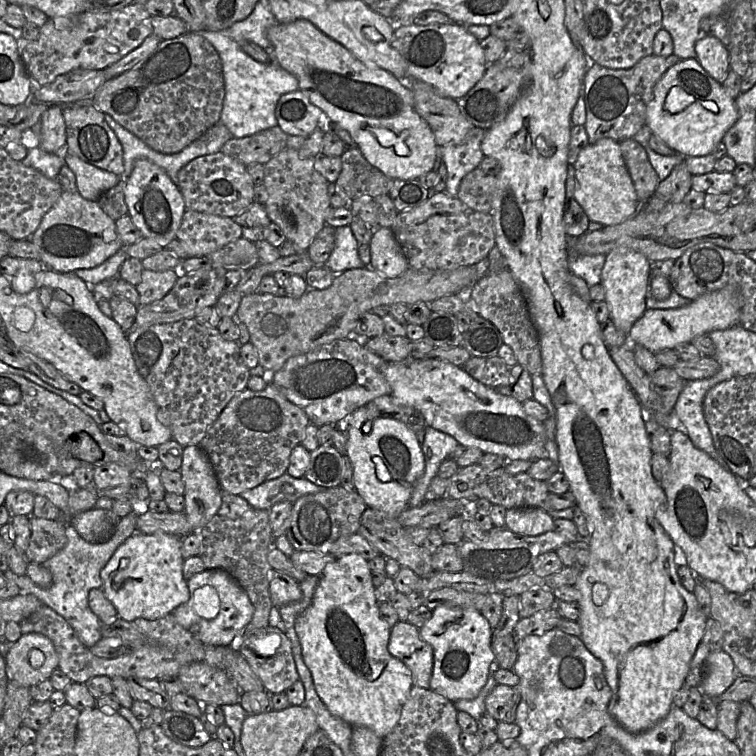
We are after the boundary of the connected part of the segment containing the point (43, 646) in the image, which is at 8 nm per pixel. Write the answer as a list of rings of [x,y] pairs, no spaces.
[[[39,633],[23,634],[8,646],[5,654],[5,671],[8,682],[33,687],[49,680],[57,670],[59,657],[53,642]]]

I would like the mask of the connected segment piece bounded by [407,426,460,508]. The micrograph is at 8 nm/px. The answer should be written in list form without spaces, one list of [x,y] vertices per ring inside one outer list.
[[[431,427],[425,428],[424,439],[421,443],[425,457],[425,468],[419,478],[407,508],[420,506],[427,500],[427,490],[431,480],[437,476],[441,463],[458,447],[459,442],[452,436]]]

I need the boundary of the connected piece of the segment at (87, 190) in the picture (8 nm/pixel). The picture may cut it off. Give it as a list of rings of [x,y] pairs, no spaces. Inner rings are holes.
[[[64,151],[63,161],[75,175],[77,191],[83,198],[97,202],[99,197],[116,186],[121,177],[85,163]]]

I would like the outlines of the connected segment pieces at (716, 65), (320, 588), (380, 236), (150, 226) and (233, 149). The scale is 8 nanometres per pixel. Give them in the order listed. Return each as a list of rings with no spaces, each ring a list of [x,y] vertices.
[[[705,34],[695,43],[696,58],[702,67],[723,84],[730,70],[729,49],[718,38]]]
[[[352,553],[336,557],[318,577],[311,602],[296,618],[294,628],[315,690],[329,711],[352,727],[371,729],[381,739],[398,723],[413,688],[409,668],[388,651],[391,627],[382,618],[367,559]]]
[[[372,227],[374,233],[369,243],[371,253],[369,267],[387,277],[400,276],[409,268],[409,264],[392,229]]]
[[[137,159],[134,162],[132,172],[125,179],[124,197],[128,207],[128,215],[144,237],[152,238],[161,245],[166,245],[176,239],[176,233],[187,208],[178,185],[162,168],[147,159]]]
[[[275,126],[243,138],[232,136],[220,151],[245,165],[266,164],[287,148],[288,136],[280,127]]]

